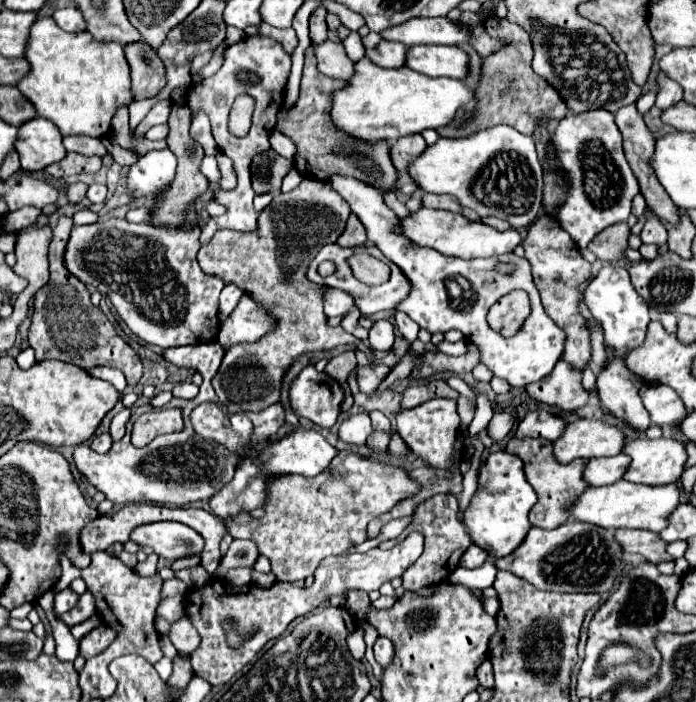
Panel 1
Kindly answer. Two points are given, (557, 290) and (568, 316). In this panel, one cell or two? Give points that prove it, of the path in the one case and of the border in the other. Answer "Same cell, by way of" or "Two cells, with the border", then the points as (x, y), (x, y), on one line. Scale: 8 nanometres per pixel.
Same cell, by way of (567, 301)

